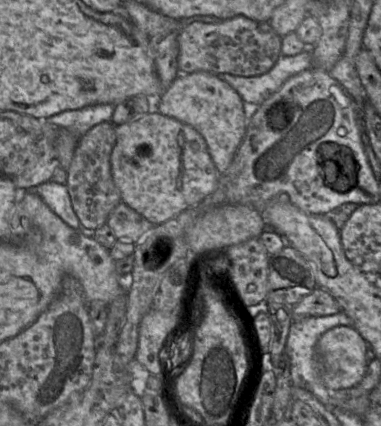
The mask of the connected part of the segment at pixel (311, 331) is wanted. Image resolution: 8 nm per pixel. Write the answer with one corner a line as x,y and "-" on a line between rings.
343,312
318,317
295,319
290,327
286,354
290,361
291,384
311,392
324,406
332,405
331,391
324,385
320,377
320,364
315,356
315,346
320,336
336,326
352,327
352,320

